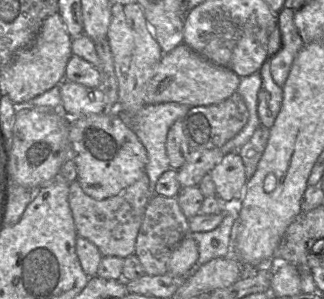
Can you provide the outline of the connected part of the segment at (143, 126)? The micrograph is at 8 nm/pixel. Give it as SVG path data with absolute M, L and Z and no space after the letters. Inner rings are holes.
M176 102L158 103L145 105L136 113L129 113L123 109L116 109L118 117L138 136L147 151L146 174L149 178L150 199L155 193L157 181L161 175L170 168L169 158L166 151L167 134L172 124L183 119L189 109L192 108L185 104Z

